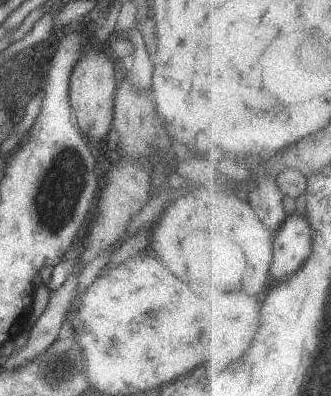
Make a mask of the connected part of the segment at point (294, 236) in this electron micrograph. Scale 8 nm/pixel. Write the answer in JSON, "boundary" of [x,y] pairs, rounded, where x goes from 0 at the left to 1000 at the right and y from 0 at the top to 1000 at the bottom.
{"boundary":[[[873,543],[852,581],[834,591],[834,646],[819,692],[849,710],[900,687],[943,652],[949,576],[924,543]]]}

